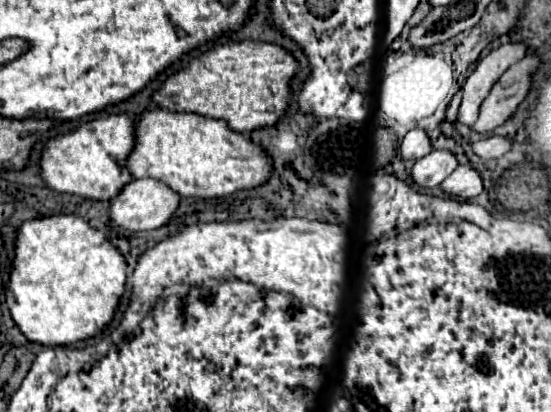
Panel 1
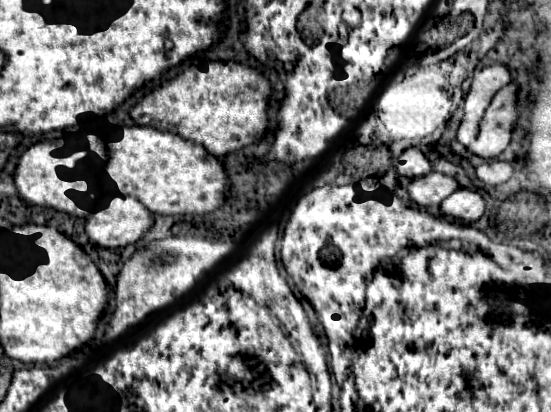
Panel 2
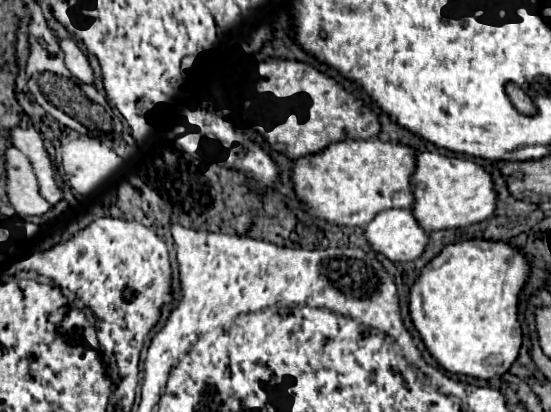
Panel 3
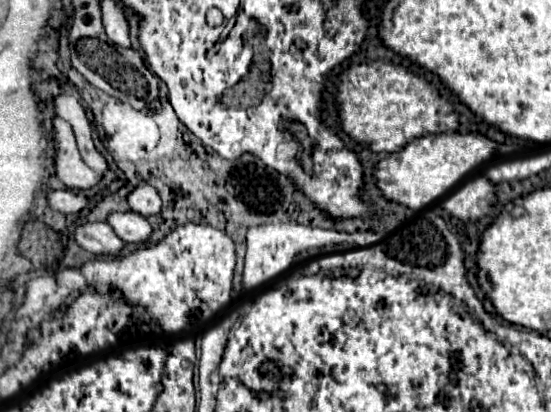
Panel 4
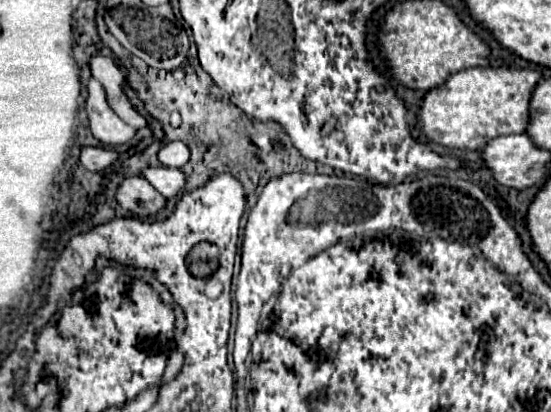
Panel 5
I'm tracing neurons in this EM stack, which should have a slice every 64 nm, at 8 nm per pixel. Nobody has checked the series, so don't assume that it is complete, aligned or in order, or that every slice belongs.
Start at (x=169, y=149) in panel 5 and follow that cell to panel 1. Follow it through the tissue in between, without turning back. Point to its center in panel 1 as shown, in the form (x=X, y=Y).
(x=414, y=145)

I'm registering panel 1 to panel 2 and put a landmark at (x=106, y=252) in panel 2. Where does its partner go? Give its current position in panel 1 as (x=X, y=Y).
(x=117, y=234)

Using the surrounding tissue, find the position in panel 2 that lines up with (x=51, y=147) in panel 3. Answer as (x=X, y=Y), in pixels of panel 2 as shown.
(x=458, y=87)

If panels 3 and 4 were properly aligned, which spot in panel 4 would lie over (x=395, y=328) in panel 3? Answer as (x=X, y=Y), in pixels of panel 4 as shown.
(x=451, y=288)

